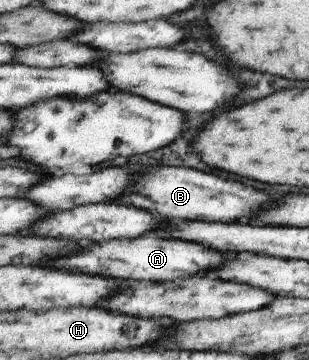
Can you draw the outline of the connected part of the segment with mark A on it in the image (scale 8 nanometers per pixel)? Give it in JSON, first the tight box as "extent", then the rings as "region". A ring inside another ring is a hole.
{"extent":[51,235,225,281],"region":[[[143,235],[137,239],[111,239],[107,243],[89,243],[85,251],[71,257],[51,261],[51,265],[69,271],[83,271],[93,275],[107,275],[113,279],[135,279],[135,281],[169,281],[185,279],[197,273],[207,273],[221,267],[225,255],[201,247],[199,243],[185,243],[179,239],[159,239],[157,235]]]}

